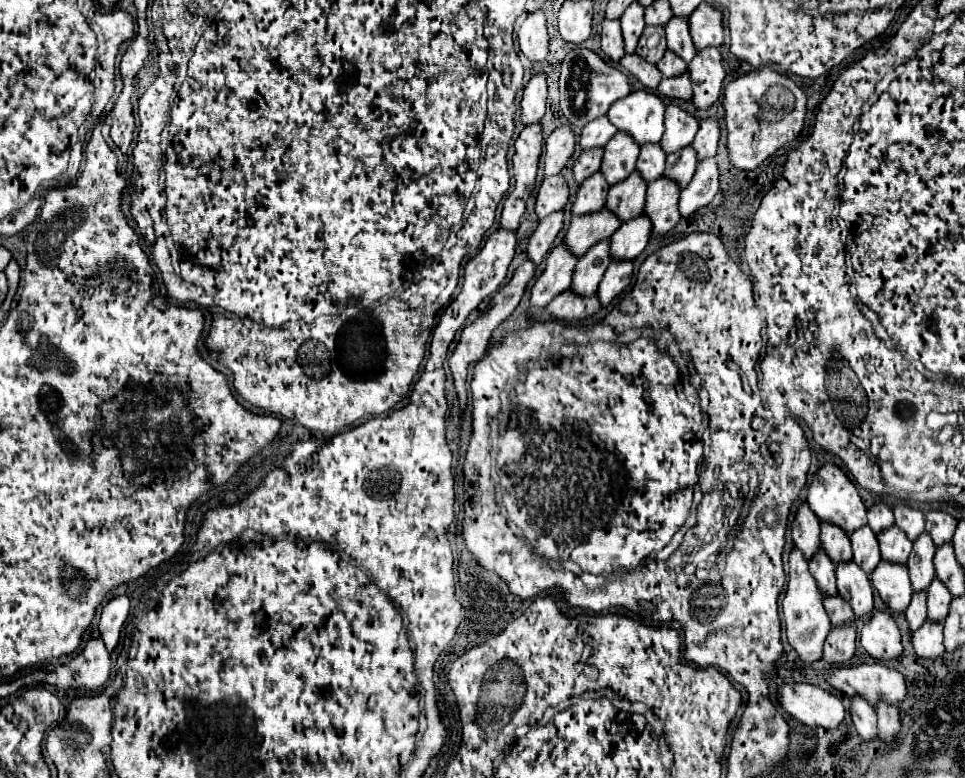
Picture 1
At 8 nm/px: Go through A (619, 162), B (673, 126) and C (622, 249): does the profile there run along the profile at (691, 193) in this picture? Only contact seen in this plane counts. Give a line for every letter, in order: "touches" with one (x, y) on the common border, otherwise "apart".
A: apart
B: apart
C: apart

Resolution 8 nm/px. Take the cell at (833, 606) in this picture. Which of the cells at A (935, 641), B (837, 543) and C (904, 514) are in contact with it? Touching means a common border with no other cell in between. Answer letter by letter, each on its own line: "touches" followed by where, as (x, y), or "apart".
A: apart
B: apart
C: apart

